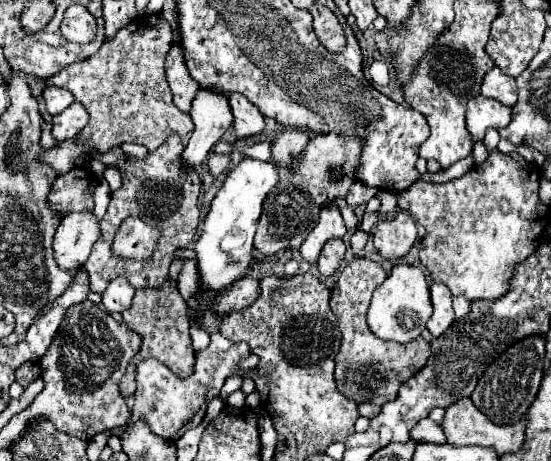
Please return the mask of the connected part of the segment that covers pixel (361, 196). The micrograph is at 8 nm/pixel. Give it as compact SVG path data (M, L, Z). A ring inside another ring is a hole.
M357 181L357 183L351 187L351 191L347 193L345 201L349 203L349 207L367 205L367 201L369 201L373 195L377 195L379 191L381 191L381 189L377 189L377 187L369 187L369 185L365 185L365 183Z

